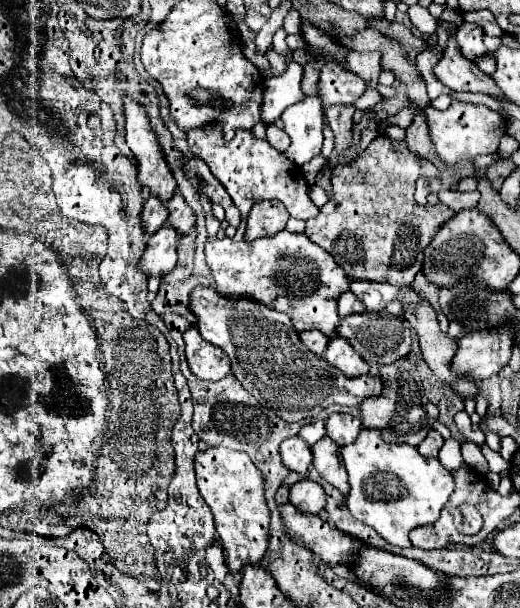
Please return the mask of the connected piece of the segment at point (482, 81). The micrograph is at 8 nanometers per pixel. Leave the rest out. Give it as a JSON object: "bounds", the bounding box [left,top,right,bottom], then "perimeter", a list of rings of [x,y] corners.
{"bounds":[435,34,503,96],"perimeter":[[[449,34],[447,48],[443,50],[441,60],[435,66],[435,76],[439,82],[443,82],[451,90],[465,90],[465,92],[483,92],[493,96],[503,96],[497,84],[483,74],[475,62],[463,58],[459,54],[459,46],[455,42],[455,34]]]}

